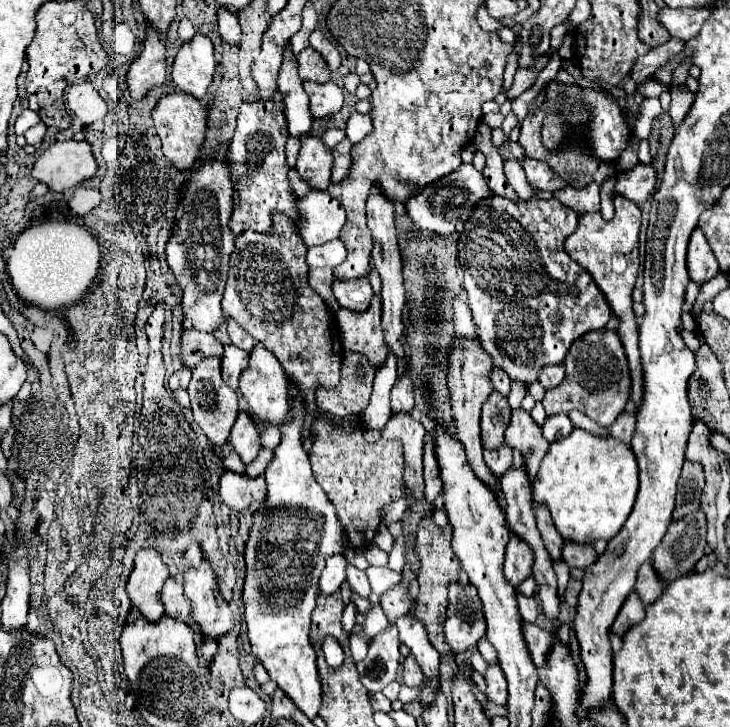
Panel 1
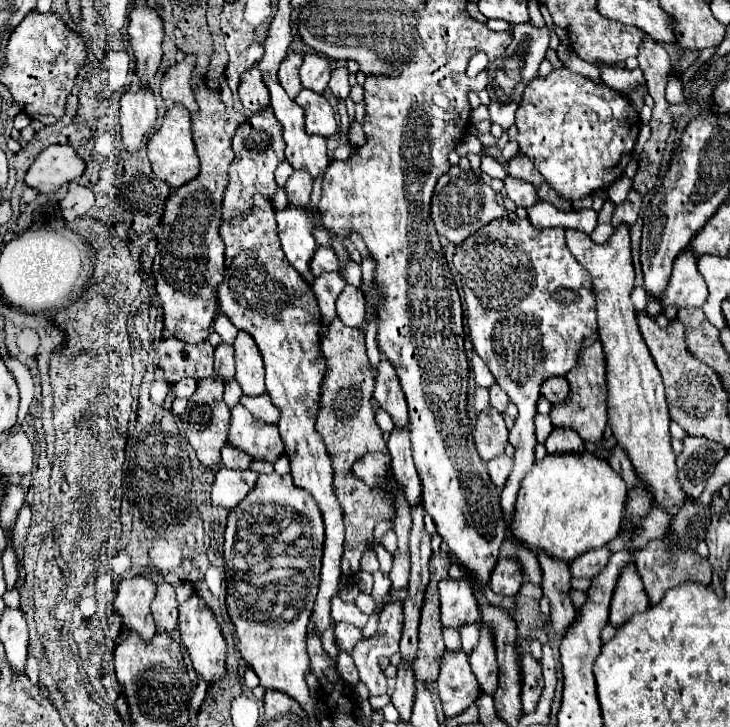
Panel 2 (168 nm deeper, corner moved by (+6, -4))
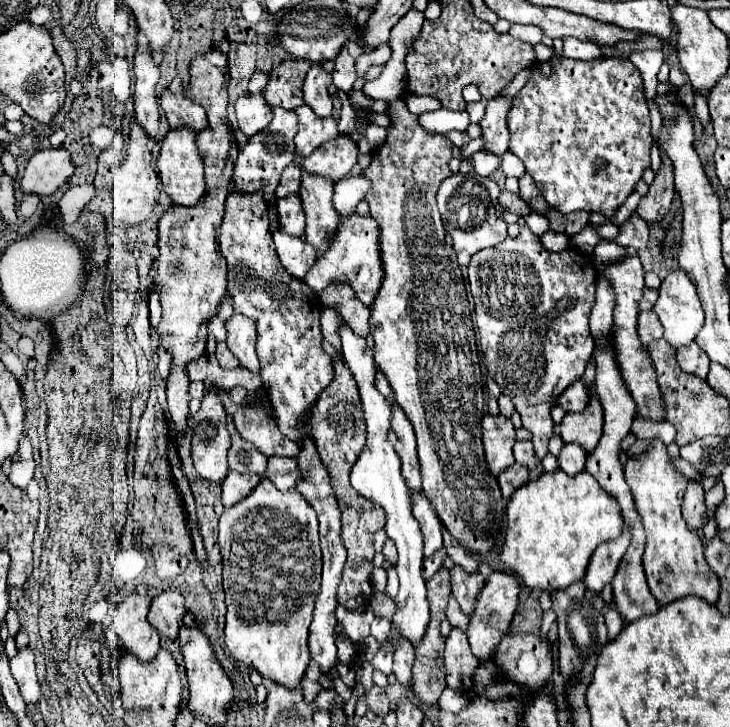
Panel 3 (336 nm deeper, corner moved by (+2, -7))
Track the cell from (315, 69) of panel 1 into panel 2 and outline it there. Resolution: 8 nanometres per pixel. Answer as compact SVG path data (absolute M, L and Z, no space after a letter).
M291 52L291 54L283 60L283 64L281 64L281 68L279 68L279 82L281 82L281 86L285 88L285 92L287 92L291 98L295 98L295 96L303 90L303 88L301 88L301 78L299 78L301 60L303 60L301 54Z

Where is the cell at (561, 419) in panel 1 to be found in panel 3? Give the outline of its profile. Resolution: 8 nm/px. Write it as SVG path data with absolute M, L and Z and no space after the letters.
M569 443L563 447L563 451L559 455L559 467L569 477L573 477L585 469L585 459L587 459L587 453L581 447L577 447L575 443Z

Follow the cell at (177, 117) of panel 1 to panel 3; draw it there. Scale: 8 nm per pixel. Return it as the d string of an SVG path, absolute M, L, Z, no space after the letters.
M171 129L163 139L159 159L157 159L157 171L165 193L173 199L175 205L183 205L183 207L195 207L201 195L205 193L203 161L197 153L195 137L197 135L191 129Z

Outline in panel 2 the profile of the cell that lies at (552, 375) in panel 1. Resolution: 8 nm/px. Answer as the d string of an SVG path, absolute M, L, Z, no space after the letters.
M555 376L551 380L547 380L545 384L541 384L541 396L545 396L551 404L559 404L567 398L569 394L569 384L563 376Z

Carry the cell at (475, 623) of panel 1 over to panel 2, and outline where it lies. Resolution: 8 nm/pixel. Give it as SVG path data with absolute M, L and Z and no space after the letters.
M441 580L441 624L443 628L461 628L461 624L479 624L479 606L467 580Z

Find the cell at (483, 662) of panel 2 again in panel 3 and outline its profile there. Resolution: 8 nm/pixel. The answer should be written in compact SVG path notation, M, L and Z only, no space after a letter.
M493 571L487 577L485 587L481 589L481 593L477 597L477 605L475 605L473 613L469 615L471 621L469 621L467 637L469 637L471 649L477 655L479 663L485 663L485 661L493 659L501 637L505 637L509 633L509 625L511 625L511 619L513 619L513 613L515 613L517 605L519 605L519 581L517 581L517 577L509 575L509 573Z

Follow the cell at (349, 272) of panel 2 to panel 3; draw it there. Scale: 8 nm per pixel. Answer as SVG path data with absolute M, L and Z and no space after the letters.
M357 211L347 215L347 217L339 217L339 229L337 229L337 237L333 241L333 245L329 247L329 251L325 251L325 255L321 255L315 265L311 267L311 271L305 275L305 283L309 287L313 287L313 291L319 295L333 279L339 279L343 283L351 283L351 289L357 293L357 297L371 307L377 291L383 283L383 267L381 267L381 247L379 247L379 237L381 231L377 227L377 221L371 215L359 215Z

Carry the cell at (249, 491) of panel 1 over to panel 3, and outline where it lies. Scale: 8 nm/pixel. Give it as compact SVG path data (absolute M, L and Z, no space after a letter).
M229 471L229 475L221 483L221 489L223 489L223 505L227 509L233 507L241 499L245 499L259 485L259 481L261 481L259 475L245 475L245 473Z

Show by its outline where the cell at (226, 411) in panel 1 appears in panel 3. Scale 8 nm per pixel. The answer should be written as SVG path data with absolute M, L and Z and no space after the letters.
M207 391L207 395L203 397L201 409L193 415L191 419L191 429L193 429L193 463L197 467L197 473L203 479L209 479L213 483L221 483L227 475L227 451L231 447L231 439L229 439L229 431L225 425L225 411L223 411L223 403L221 399L213 393Z

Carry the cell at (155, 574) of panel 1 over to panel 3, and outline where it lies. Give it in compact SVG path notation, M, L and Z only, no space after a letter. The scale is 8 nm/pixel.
M131 593L109 611L111 627L119 635L121 645L143 663L155 659L159 653L159 633L147 621L149 603L149 595Z

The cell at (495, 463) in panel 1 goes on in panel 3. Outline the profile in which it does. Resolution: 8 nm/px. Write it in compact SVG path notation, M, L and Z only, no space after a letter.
M515 463L509 469L505 469L503 473L499 473L497 481L499 481L499 487L501 487L503 499L509 499L515 489L523 487L529 481L529 469L519 465L519 463Z

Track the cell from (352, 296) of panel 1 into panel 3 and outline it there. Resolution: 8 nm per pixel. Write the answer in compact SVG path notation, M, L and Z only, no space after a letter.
M345 283L339 285L329 285L327 289L323 289L321 293L321 301L325 307L335 309L341 317L345 317L345 321L351 325L351 329L359 335L359 337L367 337L369 331L369 307L365 307L357 295L353 295L353 289Z

